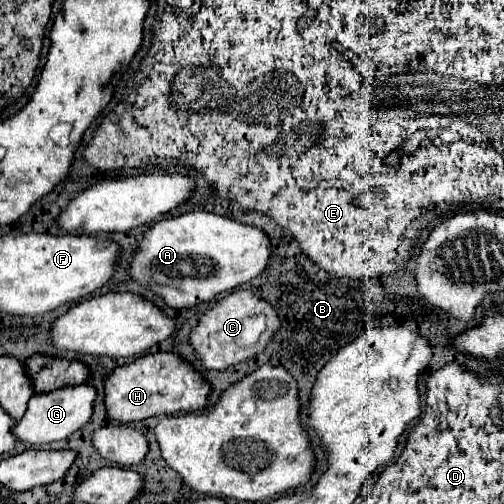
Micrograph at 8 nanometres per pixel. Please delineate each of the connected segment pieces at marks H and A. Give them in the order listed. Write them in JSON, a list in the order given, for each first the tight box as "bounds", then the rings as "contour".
[{"bounds":[104,352,212,422],"contour":[[[158,352],[138,358],[132,364],[118,366],[104,384],[106,390],[106,412],[118,422],[138,422],[156,414],[174,412],[196,412],[206,408],[212,386],[208,380],[194,370],[192,364],[172,352]]]},{"bounds":[130,212,270,308],"contour":[[[190,212],[156,222],[144,234],[130,274],[138,284],[160,294],[170,308],[192,308],[260,276],[270,254],[270,238],[264,230],[212,212]]]}]

